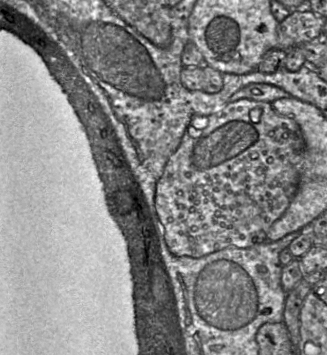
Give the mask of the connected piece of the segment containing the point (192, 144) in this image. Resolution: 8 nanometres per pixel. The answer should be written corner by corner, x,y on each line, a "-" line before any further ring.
249,99
229,102
221,110
208,116
208,123
204,128
199,129
190,124
178,148
168,159
156,186
157,213
164,227
164,236
170,252
177,257
201,258
227,247
249,248
264,242
271,226
283,215
296,193
299,183
299,161
304,147
305,142
298,123
290,117
278,114
270,102

